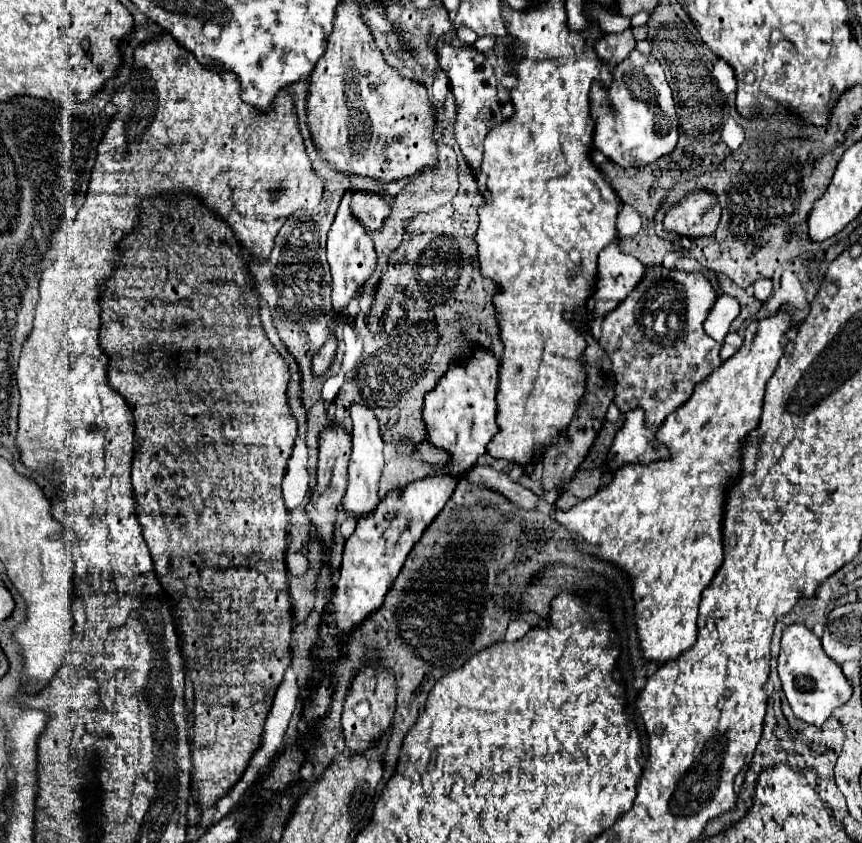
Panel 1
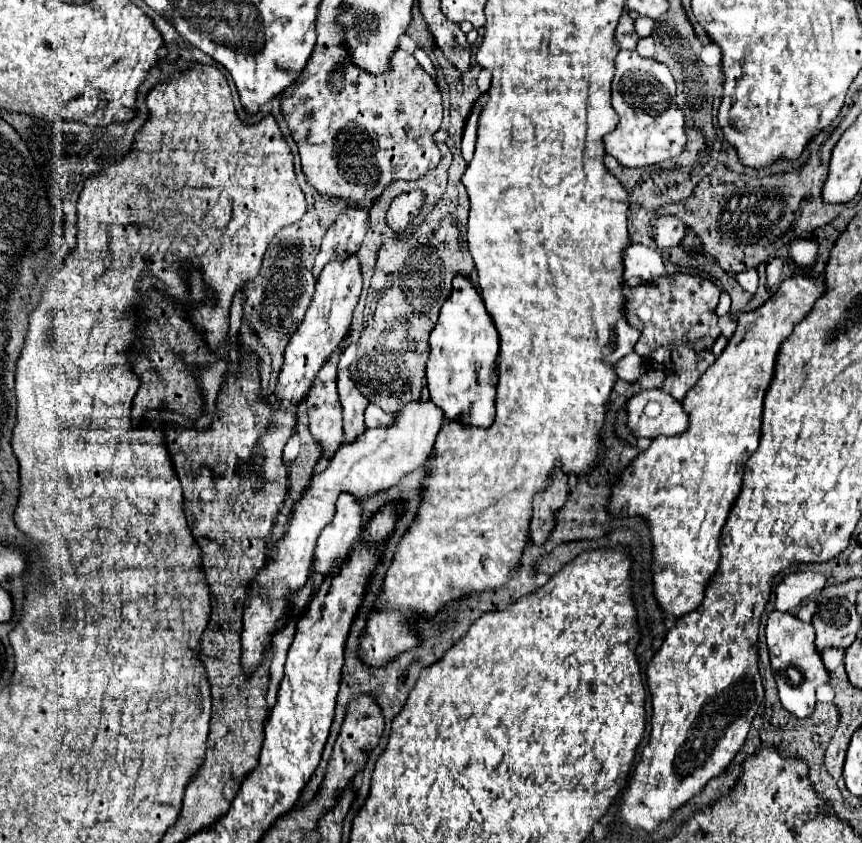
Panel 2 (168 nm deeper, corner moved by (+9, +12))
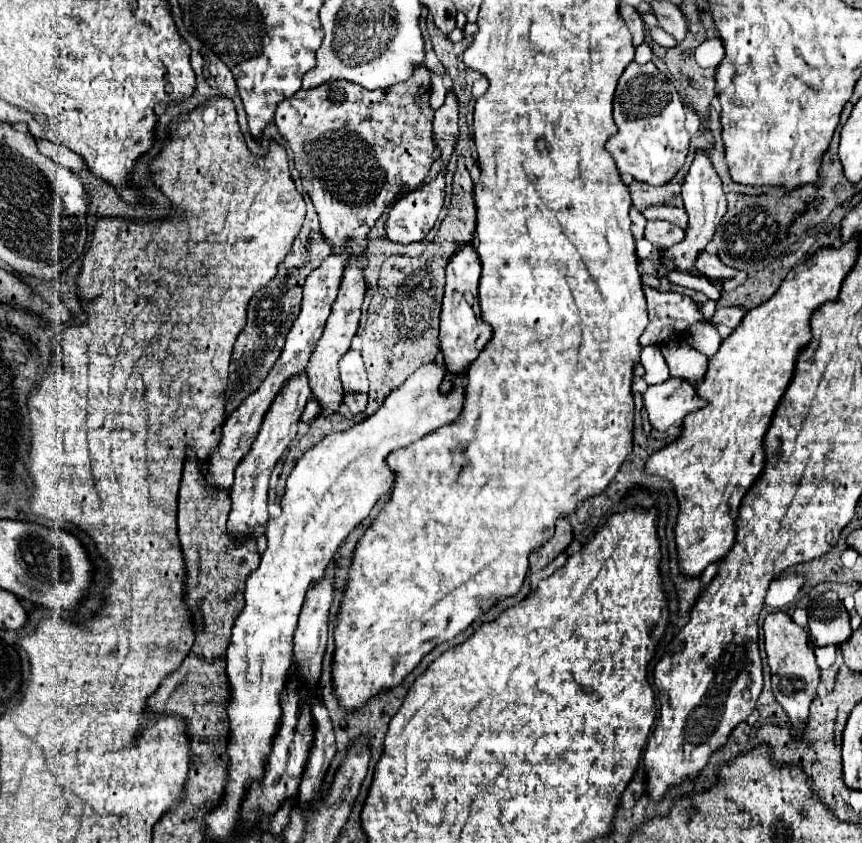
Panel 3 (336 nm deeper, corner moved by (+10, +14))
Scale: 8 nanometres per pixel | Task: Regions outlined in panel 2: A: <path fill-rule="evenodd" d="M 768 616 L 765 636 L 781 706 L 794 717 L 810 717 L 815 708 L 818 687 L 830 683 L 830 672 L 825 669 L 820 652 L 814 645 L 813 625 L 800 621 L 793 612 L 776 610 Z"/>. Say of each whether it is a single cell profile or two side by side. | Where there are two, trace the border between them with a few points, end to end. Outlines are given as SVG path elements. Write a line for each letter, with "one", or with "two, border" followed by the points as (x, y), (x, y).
A: one

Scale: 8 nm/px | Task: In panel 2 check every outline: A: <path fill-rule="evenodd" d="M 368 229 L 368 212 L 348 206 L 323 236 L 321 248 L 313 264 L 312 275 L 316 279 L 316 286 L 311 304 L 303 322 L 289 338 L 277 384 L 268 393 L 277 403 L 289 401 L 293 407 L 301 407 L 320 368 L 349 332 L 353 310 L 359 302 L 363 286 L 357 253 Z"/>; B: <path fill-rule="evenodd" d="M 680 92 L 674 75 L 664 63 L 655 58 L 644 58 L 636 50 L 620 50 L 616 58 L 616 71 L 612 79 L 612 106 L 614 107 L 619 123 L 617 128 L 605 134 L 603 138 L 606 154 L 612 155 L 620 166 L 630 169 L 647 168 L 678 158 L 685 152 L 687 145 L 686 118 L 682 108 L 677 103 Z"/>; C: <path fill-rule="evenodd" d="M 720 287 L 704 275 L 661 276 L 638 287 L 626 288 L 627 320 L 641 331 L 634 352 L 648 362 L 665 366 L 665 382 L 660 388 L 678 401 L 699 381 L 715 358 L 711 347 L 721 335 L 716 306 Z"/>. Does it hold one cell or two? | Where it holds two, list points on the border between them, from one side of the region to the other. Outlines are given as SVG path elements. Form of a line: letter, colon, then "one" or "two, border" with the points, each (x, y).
A: two, border (356, 254), (341, 260), (330, 261), (318, 274), (316, 280)
B: one
C: one

